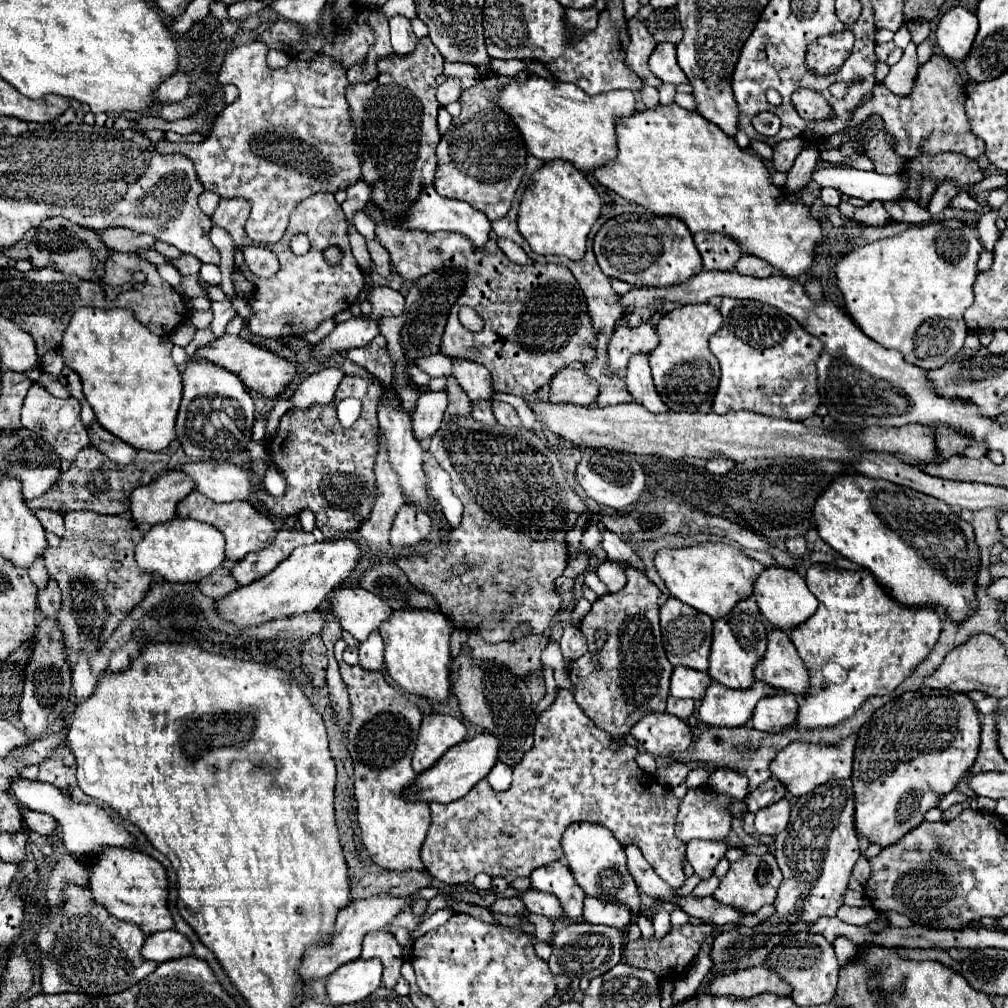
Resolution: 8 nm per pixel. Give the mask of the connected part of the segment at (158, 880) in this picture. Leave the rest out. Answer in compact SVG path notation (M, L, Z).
M107 852L107 856L95 856L89 864L89 890L95 900L107 908L109 914L123 922L137 924L145 936L159 930L173 930L173 918L167 908L169 880L165 868L143 852Z

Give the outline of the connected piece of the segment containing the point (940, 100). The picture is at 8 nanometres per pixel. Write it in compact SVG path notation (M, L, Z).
M933 56L929 62L919 66L915 88L907 98L891 94L885 84L875 84L873 98L857 108L855 118L859 120L863 114L879 114L883 118L885 132L893 136L893 150L903 158L913 158L919 152L959 152L971 160L977 160L985 152L985 144L969 128L963 108L965 92L959 76L959 68L945 56Z

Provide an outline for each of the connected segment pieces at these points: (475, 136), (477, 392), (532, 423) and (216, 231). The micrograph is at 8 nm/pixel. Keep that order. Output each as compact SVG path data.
M521 72L513 78L487 76L465 90L459 100L461 114L453 118L451 128L441 136L441 142L437 146L439 164L433 182L437 194L471 204L491 222L503 218L511 208L515 190L519 188L519 182L523 178L527 158L519 130L515 128L511 118L497 106L497 92L499 86L507 82L523 82L525 78L529 78L527 72Z
M451 358L453 374L459 380L459 386L467 392L467 396L475 400L493 400L495 390L491 388L491 376L483 364L465 360L465 358Z
M497 392L496 399L512 404L512 406L518 412L518 416L525 427L535 428L535 426L538 424L535 420L533 412L531 411L531 409L523 398L506 393Z
M217 224L211 226L211 232L209 232L209 238L211 242L219 248L221 252L221 272L223 272L223 284L221 284L221 290L229 296L235 296L235 290L231 288L231 268L233 268L233 252L235 252L235 244L231 240L231 236L227 236L227 232L223 228L219 228Z

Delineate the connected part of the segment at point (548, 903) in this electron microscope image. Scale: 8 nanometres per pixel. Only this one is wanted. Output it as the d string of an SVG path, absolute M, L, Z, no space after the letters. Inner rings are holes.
M527 888L527 890L517 892L517 896L525 904L525 908L533 914L541 914L541 916L547 916L551 920L559 920L559 916L563 916L559 912L559 900L555 900L555 896L551 896L547 892Z

